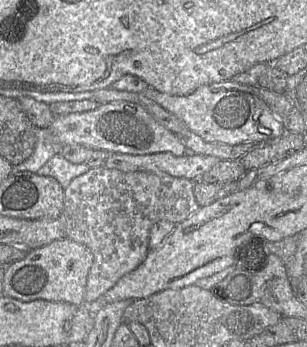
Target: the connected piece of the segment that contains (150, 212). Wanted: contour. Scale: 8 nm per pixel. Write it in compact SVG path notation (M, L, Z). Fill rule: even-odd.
M95 167L76 177L65 189L63 217L67 238L86 245L94 256L86 292L85 303L101 302L126 276L139 268L150 251L150 232L153 224L160 220L181 223L195 213L198 204L194 189L196 181L173 177L164 172L122 172L107 167Z

